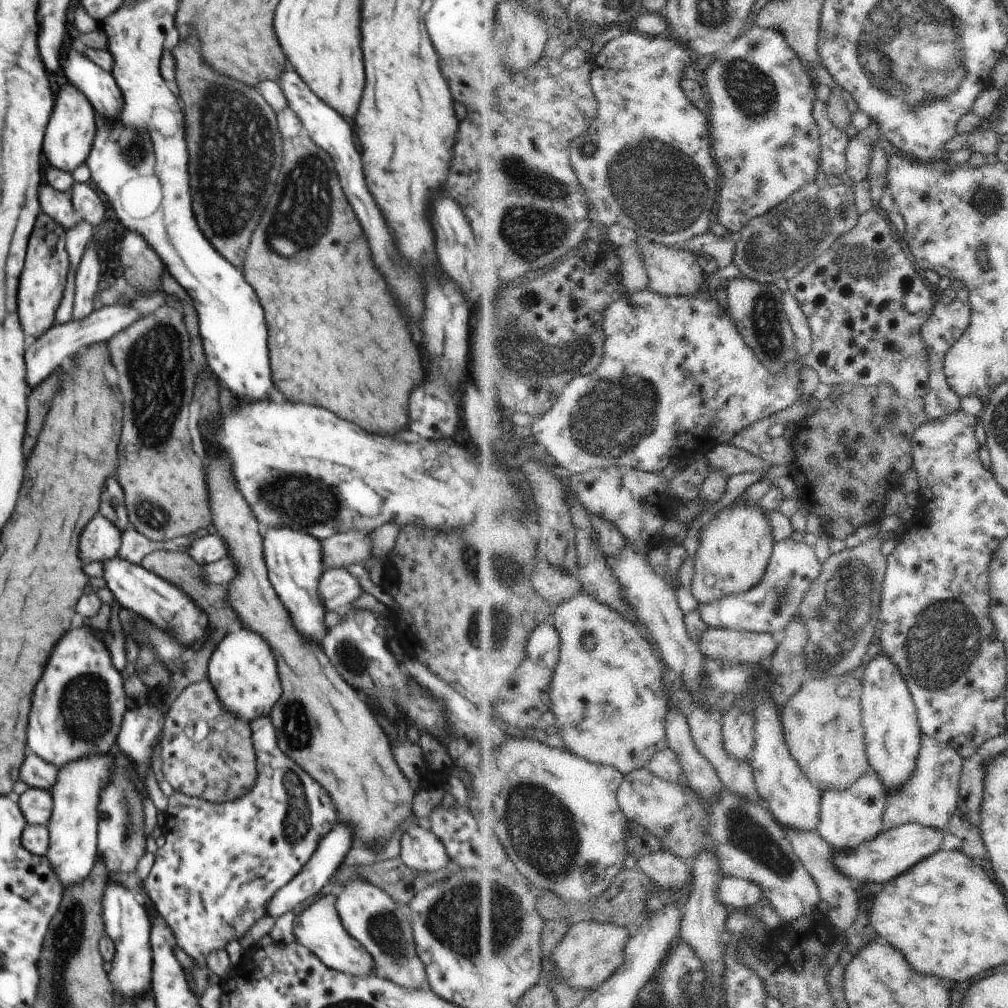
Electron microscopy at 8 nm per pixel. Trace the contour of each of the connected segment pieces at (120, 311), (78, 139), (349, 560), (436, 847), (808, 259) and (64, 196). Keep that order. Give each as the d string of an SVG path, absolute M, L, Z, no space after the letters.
M115 304L92 311L82 320L74 319L63 325L50 327L44 336L40 336L34 344L30 344L26 348L26 382L32 388L38 386L44 378L48 378L52 372L56 372L56 368L60 368L60 364L64 360L72 360L76 356L70 352L78 352L82 346L88 346L88 344L94 344L100 340L110 340L114 334L120 332L120 328L126 328L136 319L145 316L138 314L132 308L128 308L126 304Z
M66 82L58 94L58 100L44 136L44 154L48 158L48 164L74 175L74 170L77 170L78 166L88 158L96 133L97 118L92 104L88 104L84 93L80 94L80 90L76 90L74 86Z
M350 531L335 534L322 541L323 564L330 569L348 569L371 557L368 533Z
M412 824L401 837L401 861L420 872L440 870L450 864L442 841L423 825Z
M806 185L766 216L752 221L743 230L733 264L753 281L776 285L783 292L793 278L832 249L840 238L859 224L855 186Z
M46 182L40 185L39 203L42 212L50 215L66 231L80 221L72 206L69 193L60 192Z

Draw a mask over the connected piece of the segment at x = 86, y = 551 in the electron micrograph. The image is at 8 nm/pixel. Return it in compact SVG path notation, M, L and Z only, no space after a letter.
M96 516L80 536L80 558L103 563L113 559L121 547L121 534L112 522Z

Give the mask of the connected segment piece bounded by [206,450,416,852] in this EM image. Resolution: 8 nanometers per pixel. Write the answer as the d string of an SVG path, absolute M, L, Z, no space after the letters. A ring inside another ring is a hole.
M208 450L208 458L210 458L210 464L208 464L206 480L208 480L211 517L217 533L226 543L228 557L235 562L237 568L236 576L227 585L230 588L227 590L228 600L238 614L237 619L242 620L243 626L248 626L248 630L256 630L256 634L260 634L268 642L278 662L278 672L280 672L284 692L282 692L282 698L276 702L272 714L269 714L276 728L278 746L297 765L300 764L316 782L320 782L328 790L338 812L342 814L342 820L350 822L356 830L355 845L379 852L384 849L387 839L397 827L412 814L416 790L410 790L408 780L396 766L392 758L388 736L384 734L382 726L376 724L376 718L370 714L367 702L340 678L340 674L330 664L330 659L326 658L326 654L322 652L322 648L314 642L308 642L292 626L292 618L288 610L284 608L278 594L270 586L263 557L263 537L258 531L258 519L250 510L244 496L236 490L236 482L232 482L232 468L228 466L228 462L224 462L220 454L214 454L214 450Z

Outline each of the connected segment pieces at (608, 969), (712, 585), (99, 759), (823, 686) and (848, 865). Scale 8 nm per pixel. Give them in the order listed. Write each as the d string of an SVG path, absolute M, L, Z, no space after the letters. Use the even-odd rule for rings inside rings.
M581 921L571 927L568 936L550 959L556 959L558 962L560 978L566 984L597 990L626 964L628 943L631 940L632 932L618 923Z
M733 502L717 514L702 533L691 584L694 597L700 603L750 592L764 580L778 542L771 519L762 506L740 506Z
M109 753L106 756L86 755L77 761L67 762L57 772L51 792L54 808L46 826L49 832L46 858L64 888L74 886L88 877L98 858L99 800L116 768L113 760L114 756Z
M853 673L847 675L812 679L790 701L783 715L785 734L788 746L796 760L801 764L812 782L824 784L828 789L847 791L865 774L874 770L867 747L867 730L863 716L863 681L854 678Z
M906 823L888 832L881 833L873 841L868 841L857 849L838 851L836 864L840 870L851 876L857 884L878 882L885 886L891 880L906 874L918 866L925 858L940 850L944 831L934 827L925 827L920 823Z

